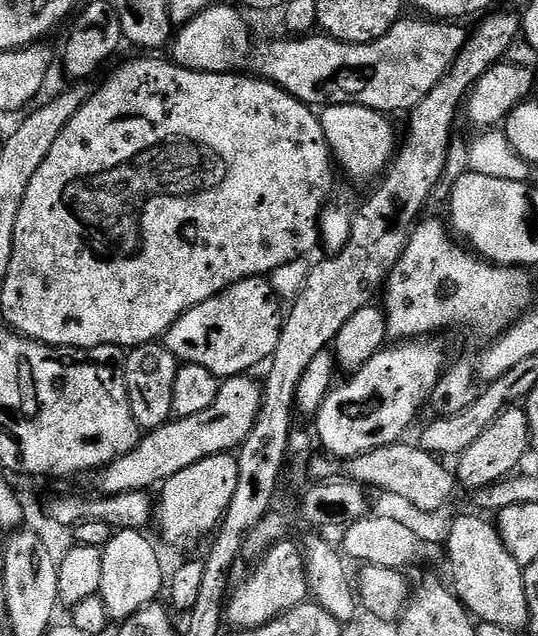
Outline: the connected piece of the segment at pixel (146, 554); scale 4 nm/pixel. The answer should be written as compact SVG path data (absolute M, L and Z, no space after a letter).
M117 530L103 546L102 584L99 596L106 604L109 619L123 620L134 616L144 606L151 606L166 586L166 572L156 546L139 530Z

